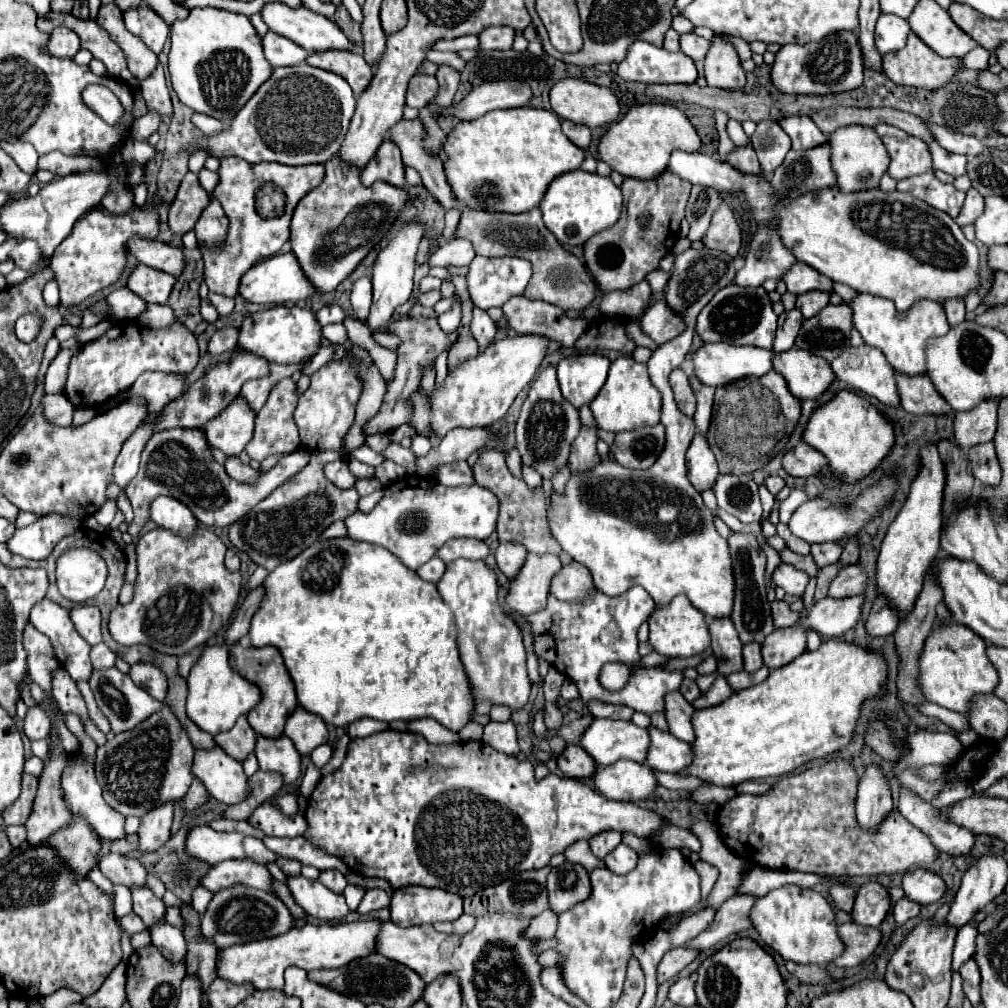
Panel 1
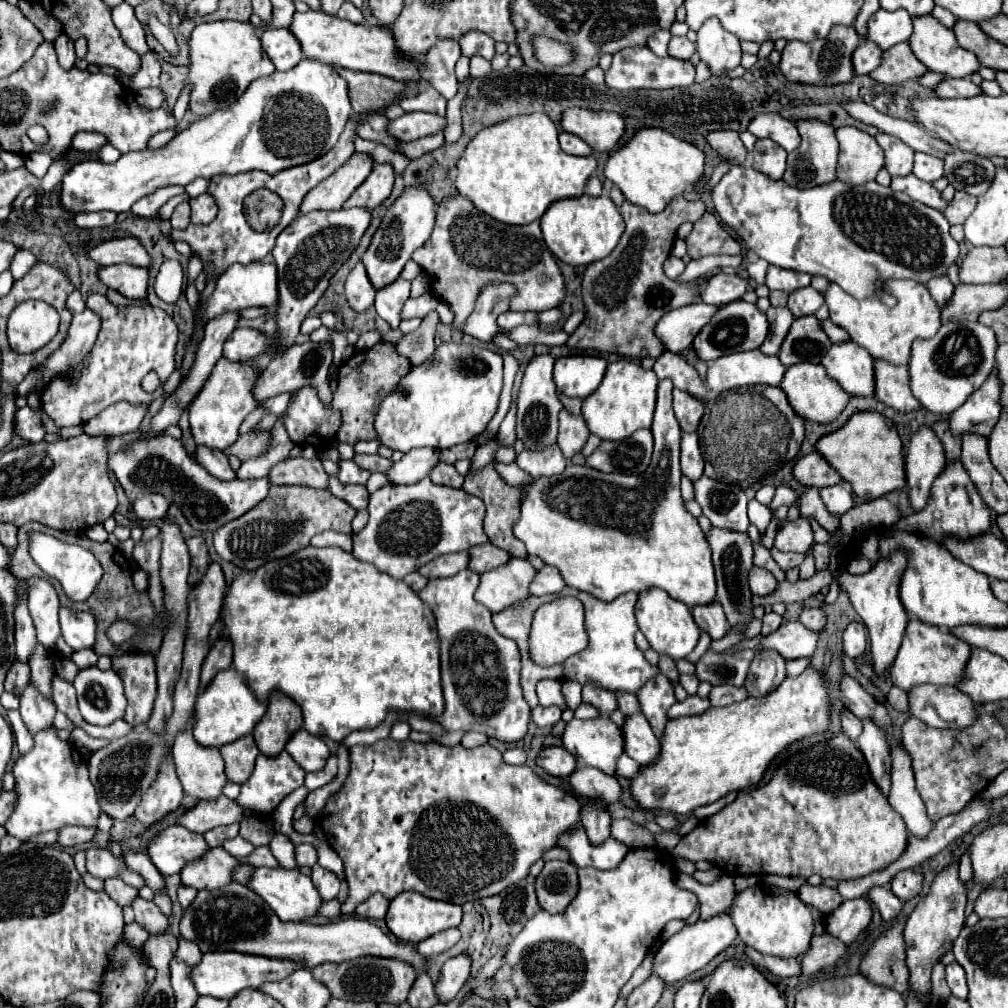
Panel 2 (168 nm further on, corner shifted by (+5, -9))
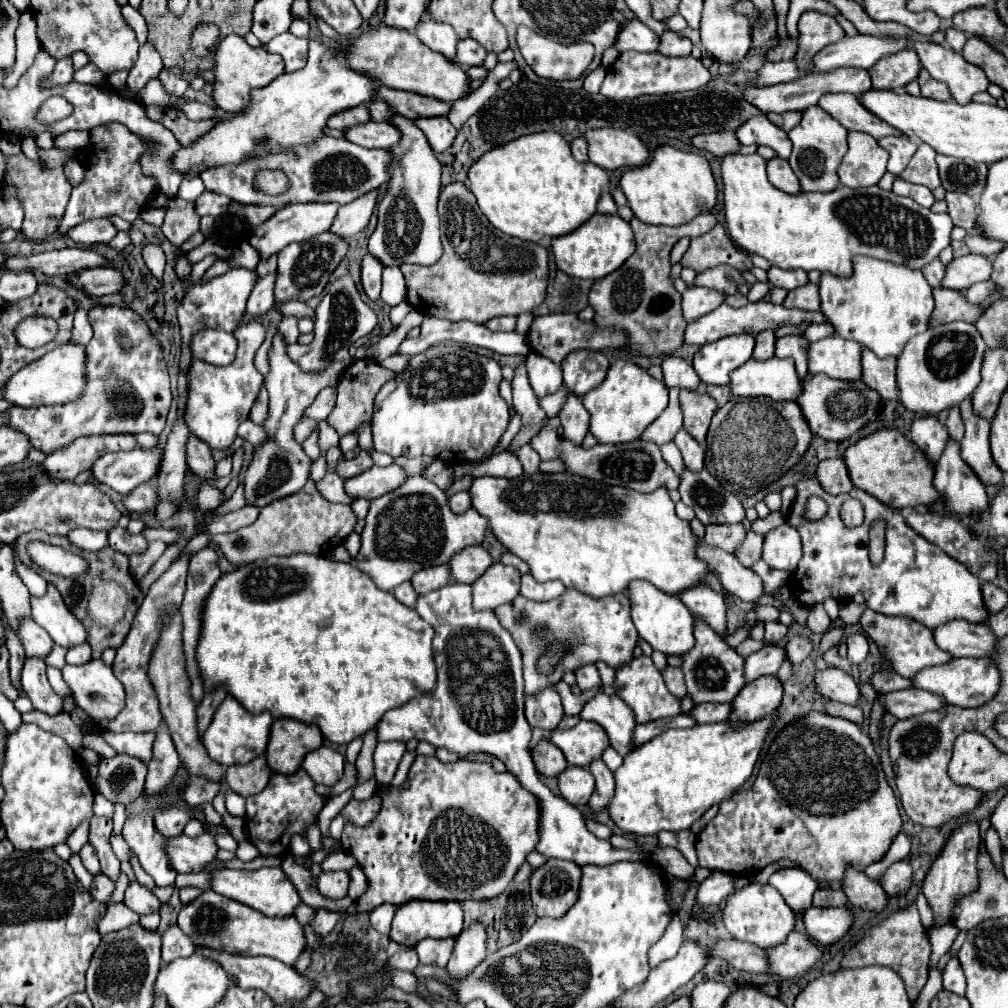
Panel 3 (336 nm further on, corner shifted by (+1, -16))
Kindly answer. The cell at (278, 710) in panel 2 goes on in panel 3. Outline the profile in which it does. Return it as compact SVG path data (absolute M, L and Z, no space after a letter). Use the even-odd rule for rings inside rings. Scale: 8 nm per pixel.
M277 718L271 726L265 758L273 772L293 774L299 770L303 756L321 744L323 736L317 726L293 718Z

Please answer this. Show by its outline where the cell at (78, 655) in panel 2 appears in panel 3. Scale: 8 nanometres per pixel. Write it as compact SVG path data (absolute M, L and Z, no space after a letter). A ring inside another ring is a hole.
M79 644L77 648L69 648L67 652L67 664L87 664L91 662L91 646L89 644Z

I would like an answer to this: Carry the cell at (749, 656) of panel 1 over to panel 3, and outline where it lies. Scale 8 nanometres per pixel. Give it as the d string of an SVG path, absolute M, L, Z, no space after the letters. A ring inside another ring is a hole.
M695 624L695 646L683 656L681 670L685 672L687 692L693 696L695 704L703 702L731 702L745 686L745 658L725 644L721 636L709 632L705 624Z

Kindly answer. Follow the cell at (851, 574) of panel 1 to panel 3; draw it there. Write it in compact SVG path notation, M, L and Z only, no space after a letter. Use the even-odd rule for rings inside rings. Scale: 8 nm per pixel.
M799 634L799 636L789 638L785 650L789 652L789 658L791 658L793 664L801 664L805 658L811 656L811 652L813 652L813 642L811 642L805 634Z

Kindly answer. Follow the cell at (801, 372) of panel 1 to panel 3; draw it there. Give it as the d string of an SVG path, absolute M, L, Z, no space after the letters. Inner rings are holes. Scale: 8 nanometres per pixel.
M811 376L807 382L803 382L797 404L805 414L805 420L813 434L825 440L841 442L853 436L863 424L877 416L877 410L881 408L881 398L877 396L877 392L867 388L865 382L841 382L827 376Z

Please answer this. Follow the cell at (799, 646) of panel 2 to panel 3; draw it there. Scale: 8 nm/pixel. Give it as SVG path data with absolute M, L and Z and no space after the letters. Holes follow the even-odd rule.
M765 644L759 652L745 658L745 678L747 682L757 680L759 676L777 674L783 662L789 662L789 656L783 646L777 644Z

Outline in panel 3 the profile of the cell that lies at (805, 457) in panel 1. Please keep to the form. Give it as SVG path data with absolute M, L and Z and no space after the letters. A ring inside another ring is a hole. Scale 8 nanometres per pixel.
M829 458L819 462L817 470L815 470L815 478L819 480L819 484L823 486L825 492L837 496L837 494L845 494L851 492L853 484L847 476L847 466L841 458Z

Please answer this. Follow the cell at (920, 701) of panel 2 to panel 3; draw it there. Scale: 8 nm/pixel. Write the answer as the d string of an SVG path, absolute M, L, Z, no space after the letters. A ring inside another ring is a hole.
M907 688L899 692L889 692L881 696L881 700L887 704L887 712L897 716L899 720L913 718L925 712L937 712L947 706L943 696L935 696L933 692L919 690L919 688Z

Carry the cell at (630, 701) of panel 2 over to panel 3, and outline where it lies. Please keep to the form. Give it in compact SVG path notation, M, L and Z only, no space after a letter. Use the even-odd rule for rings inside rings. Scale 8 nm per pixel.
M602 662L596 663L596 666L602 680L603 692L609 696L616 695L614 690L615 670Z

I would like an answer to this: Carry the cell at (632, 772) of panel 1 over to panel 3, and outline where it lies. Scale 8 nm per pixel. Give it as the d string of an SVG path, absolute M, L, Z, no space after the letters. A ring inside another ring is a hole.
M569 766L565 772L561 772L561 776L557 776L557 780L559 780L561 796L575 806L587 804L589 796L595 790L595 780L589 768Z

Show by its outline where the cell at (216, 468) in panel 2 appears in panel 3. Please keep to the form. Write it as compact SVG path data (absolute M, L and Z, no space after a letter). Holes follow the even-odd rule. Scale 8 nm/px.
M193 434L189 436L189 442L187 442L187 466L205 482L219 480L219 476L215 474L217 462L213 460L211 448L205 442L197 440Z

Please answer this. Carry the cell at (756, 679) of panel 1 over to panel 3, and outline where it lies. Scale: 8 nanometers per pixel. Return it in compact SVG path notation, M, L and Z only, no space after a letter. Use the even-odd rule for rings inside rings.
M729 702L725 704L699 704L693 710L693 716L697 724L713 724L713 722L723 722L729 718L733 706Z

